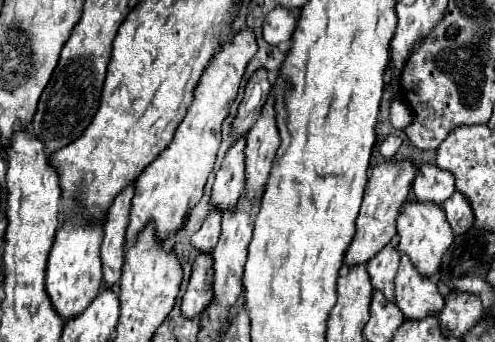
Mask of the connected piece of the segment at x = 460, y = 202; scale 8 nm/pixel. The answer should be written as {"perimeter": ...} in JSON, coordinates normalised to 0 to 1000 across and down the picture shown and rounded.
{"perimeter":[[[917,561],[897,596],[893,596],[905,649],[917,673],[917,684],[937,684],[941,673],[949,673],[958,661],[958,620],[949,591],[941,585],[941,573],[933,561]]]}

